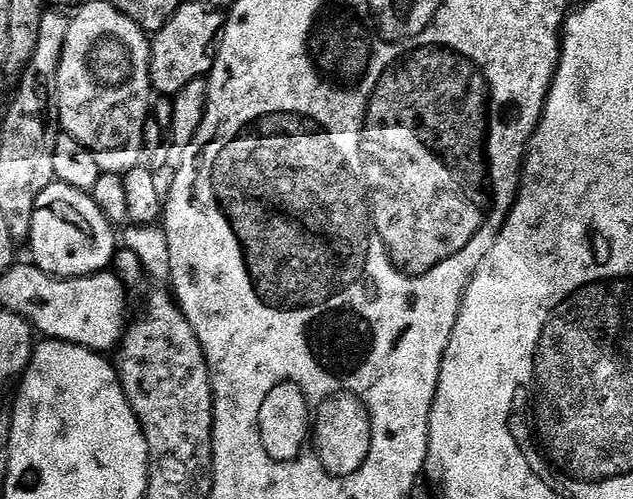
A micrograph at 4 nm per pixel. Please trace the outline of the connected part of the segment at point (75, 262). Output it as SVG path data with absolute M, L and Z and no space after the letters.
M55 181L36 197L28 246L35 260L42 259L38 261L48 274L60 279L78 279L82 275L105 271L113 264L116 254L114 231L104 213L100 213L93 194Z

